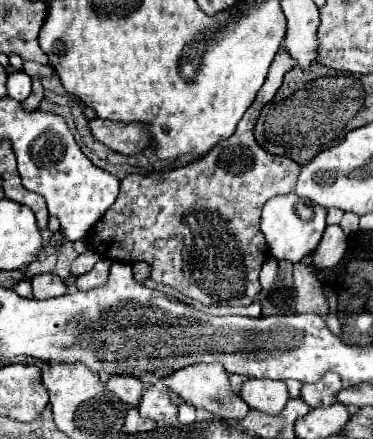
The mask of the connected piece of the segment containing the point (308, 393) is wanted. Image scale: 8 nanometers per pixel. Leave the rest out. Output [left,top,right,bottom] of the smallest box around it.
[301,372,343,406]

